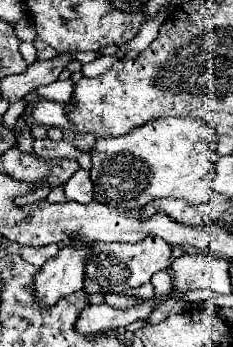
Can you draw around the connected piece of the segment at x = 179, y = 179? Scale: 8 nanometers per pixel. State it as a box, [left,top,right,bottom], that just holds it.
[90,118,216,210]

